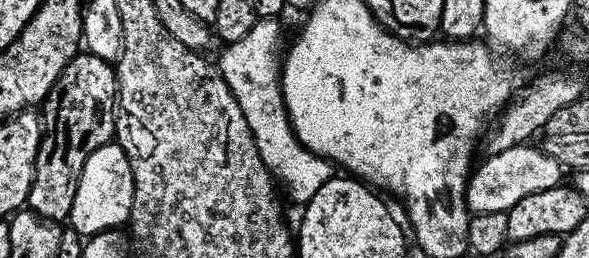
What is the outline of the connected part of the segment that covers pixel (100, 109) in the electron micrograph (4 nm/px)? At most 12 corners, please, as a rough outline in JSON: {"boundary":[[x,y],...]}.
{"boundary":[[82,51],[40,109],[29,212],[69,218],[115,140],[118,74]]}

